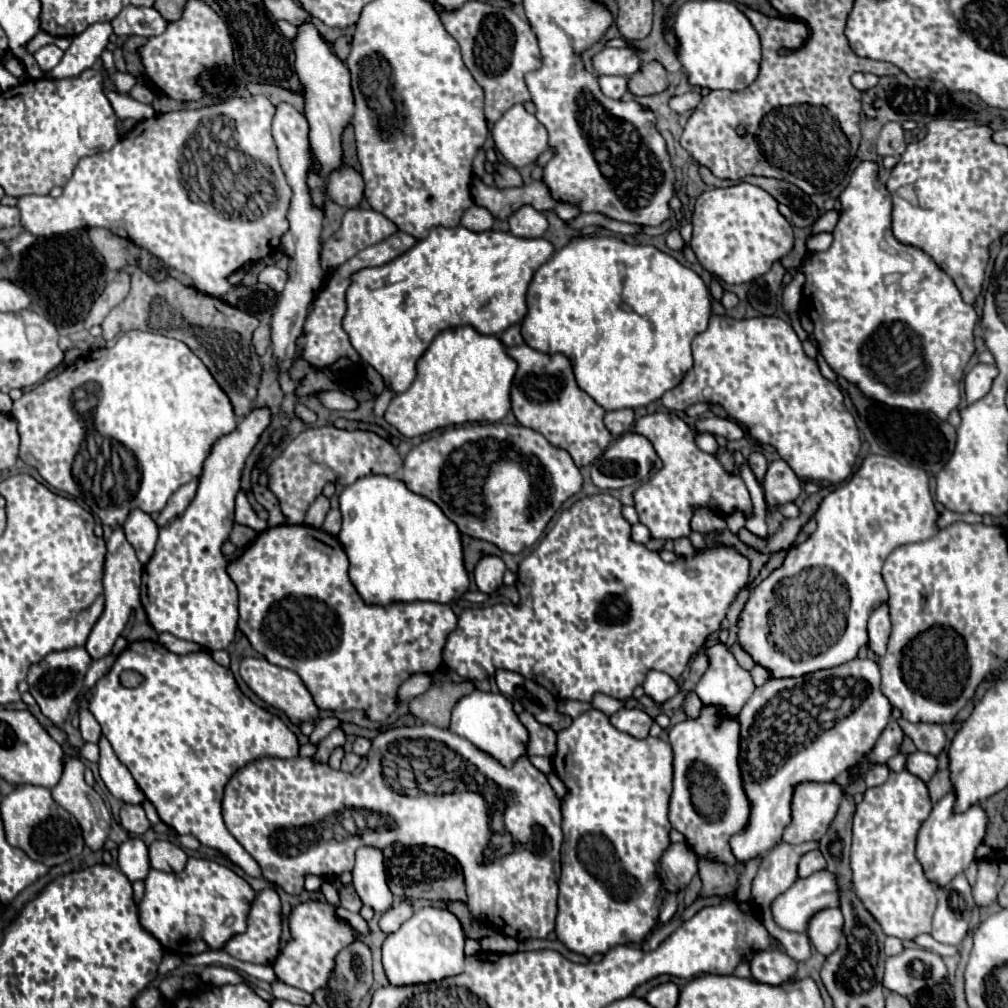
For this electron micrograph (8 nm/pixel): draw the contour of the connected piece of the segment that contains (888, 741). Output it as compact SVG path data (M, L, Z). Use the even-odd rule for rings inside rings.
M892 719L874 745L874 751L872 751L874 763L886 763L890 757L894 757L900 751L902 739L904 739L904 733L898 727L898 723Z

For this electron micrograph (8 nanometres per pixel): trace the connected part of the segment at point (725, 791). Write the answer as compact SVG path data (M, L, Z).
M702 709L700 717L698 719L686 719L678 725L674 725L670 731L668 731L668 737L670 737L670 745L674 749L674 791L672 791L672 797L670 797L670 811L668 811L668 817L670 817L670 823L676 831L680 831L686 839L688 839L688 845L700 855L700 853L708 853L708 857L720 857L720 861L728 863L728 865L736 865L734 857L732 857L732 851L728 849L728 837L732 837L732 833L738 833L742 827L744 827L744 821L748 821L748 799L744 797L744 789L740 789L740 769L738 769L738 747L740 747L740 725L738 721L728 721L728 725L724 725L724 729L716 729L716 725L712 725L712 713L708 713L708 709Z

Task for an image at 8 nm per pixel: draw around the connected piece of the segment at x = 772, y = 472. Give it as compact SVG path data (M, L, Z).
M782 459L770 463L762 487L764 487L768 509L776 509L784 503L792 503L802 491L796 473Z

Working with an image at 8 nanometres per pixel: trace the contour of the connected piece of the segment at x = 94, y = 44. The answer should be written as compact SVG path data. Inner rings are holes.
M96 23L90 25L84 33L72 39L72 45L66 49L62 61L52 69L52 79L72 79L78 77L84 69L90 69L100 53L108 45L108 37L112 33L112 25Z

